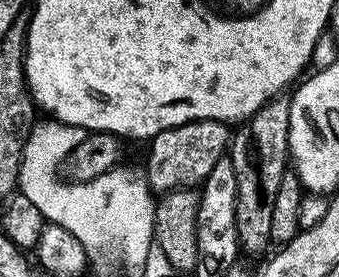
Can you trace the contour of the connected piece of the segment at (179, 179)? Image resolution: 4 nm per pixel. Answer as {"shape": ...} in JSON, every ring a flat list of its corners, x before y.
{"shape":[[192,120,183,126,163,130,147,144,149,157,143,161,143,167,149,188,155,194,164,194,176,188,198,187,207,174,211,174,215,162,227,155,230,143,230,125,218,120]]}

